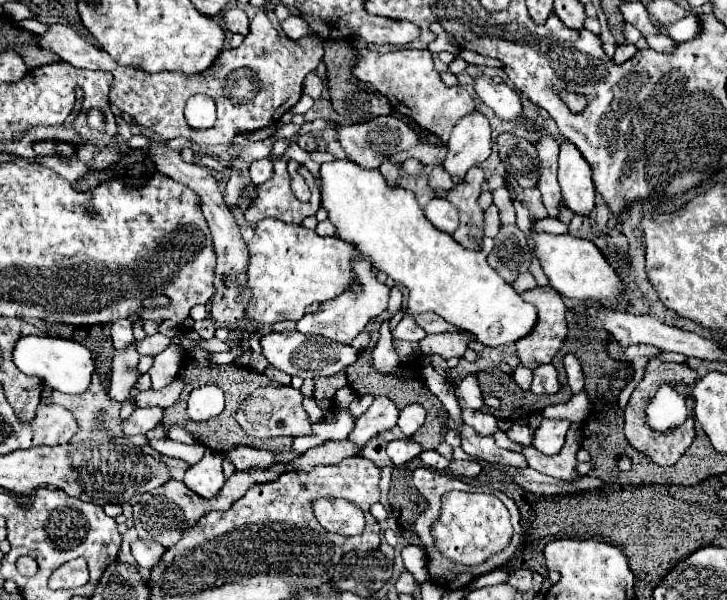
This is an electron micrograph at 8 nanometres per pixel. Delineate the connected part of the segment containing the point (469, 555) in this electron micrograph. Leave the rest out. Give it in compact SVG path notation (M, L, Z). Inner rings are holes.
M447 492L441 498L441 514L431 528L431 536L441 556L449 562L459 566L479 566L509 546L513 526L509 522L509 510L497 496Z

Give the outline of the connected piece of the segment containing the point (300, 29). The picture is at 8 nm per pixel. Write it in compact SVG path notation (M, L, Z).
M290 16L283 21L282 29L285 35L293 40L313 34L307 23L299 16Z

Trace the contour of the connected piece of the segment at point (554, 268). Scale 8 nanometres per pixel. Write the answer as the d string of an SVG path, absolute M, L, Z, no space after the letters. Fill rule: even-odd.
M535 234L535 254L543 266L549 284L565 298L573 300L595 300L595 302L619 302L625 294L625 282L613 270L611 262L601 254L601 250L583 238L575 238L569 234L553 236L553 234Z

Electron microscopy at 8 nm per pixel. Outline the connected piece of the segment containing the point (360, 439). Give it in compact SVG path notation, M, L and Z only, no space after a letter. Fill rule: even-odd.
M375 398L369 410L355 422L355 428L347 436L347 440L353 442L359 450L363 450L373 436L391 430L397 424L397 418L399 418L399 410L389 398Z

